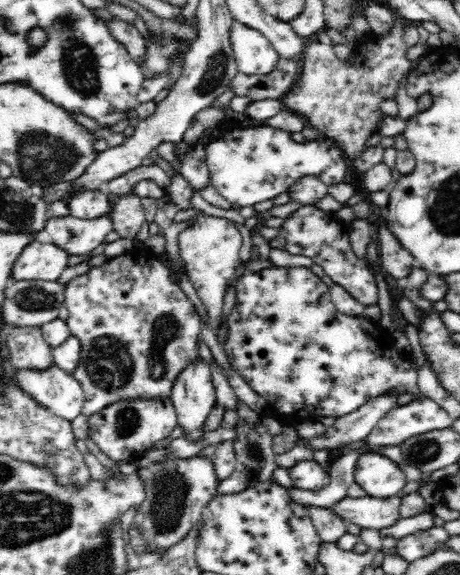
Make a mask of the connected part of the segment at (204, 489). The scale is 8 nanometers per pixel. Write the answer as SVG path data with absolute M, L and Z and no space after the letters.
M167 447L167 460L165 462L157 462L157 464L151 464L149 468L138 468L137 475L143 479L143 483L145 483L145 500L143 500L143 504L139 506L138 511L133 519L133 523L139 527L139 531L141 531L142 538L146 540L146 552L165 552L171 548L171 546L175 546L175 544L179 544L185 536L189 535L193 528L200 523L201 511L203 507L210 501L213 500L213 497L217 495L216 488L218 487L218 478L216 477L216 472L214 469L214 464L212 461L205 456L191 456L191 458L177 458L176 456L172 456L170 452L168 452Z

